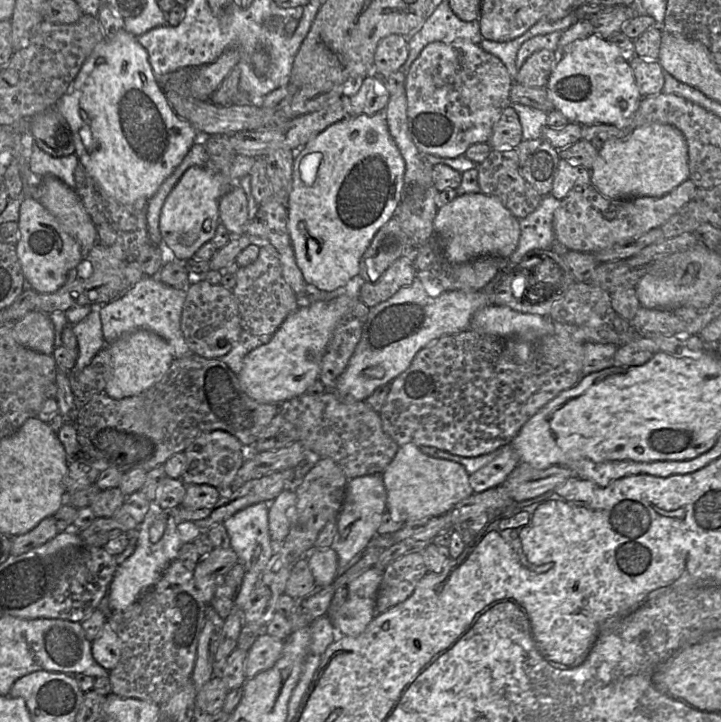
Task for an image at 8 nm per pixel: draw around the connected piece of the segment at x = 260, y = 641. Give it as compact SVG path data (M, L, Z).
M263 631L247 651L246 679L273 667L283 651L284 642Z

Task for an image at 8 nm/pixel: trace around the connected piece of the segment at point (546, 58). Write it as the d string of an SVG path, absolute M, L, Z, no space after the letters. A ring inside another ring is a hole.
M541 49L534 52L518 71L514 83L528 87L546 87L561 55L557 51Z

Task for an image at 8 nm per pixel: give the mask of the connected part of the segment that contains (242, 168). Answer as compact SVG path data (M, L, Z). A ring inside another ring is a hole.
M237 154L227 177L215 176L200 166L191 166L184 172L164 202L159 223L162 240L174 252L176 259L187 261L194 258L198 249L213 239L220 223L220 198L240 178L250 173L255 161L254 157Z

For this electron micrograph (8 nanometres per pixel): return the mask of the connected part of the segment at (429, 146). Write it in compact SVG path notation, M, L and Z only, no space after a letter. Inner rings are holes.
M455 39L432 42L424 47L405 76L409 134L422 155L456 158L476 143L488 142L502 111L512 105L510 90L513 78L504 63L481 48L480 43Z

